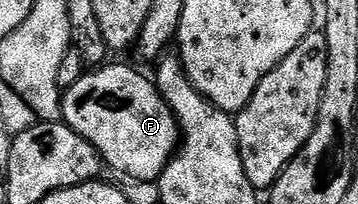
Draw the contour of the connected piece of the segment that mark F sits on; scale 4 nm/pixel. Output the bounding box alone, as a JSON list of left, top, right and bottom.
[62,64,179,181]

